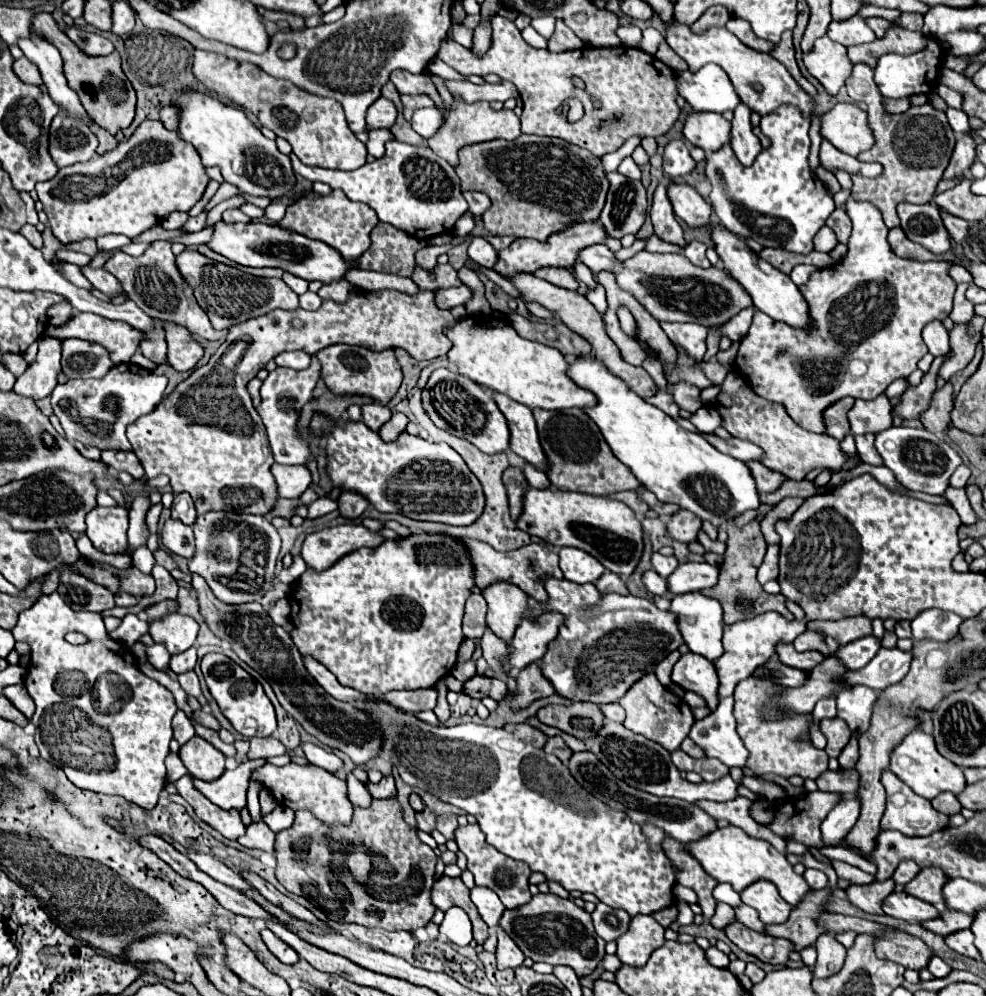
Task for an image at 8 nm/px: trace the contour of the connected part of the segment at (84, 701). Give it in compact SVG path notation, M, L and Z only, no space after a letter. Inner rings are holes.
M56 592L50 596L40 596L32 608L24 610L18 624L12 628L12 636L30 644L30 664L24 684L36 704L32 722L38 730L40 742L36 744L40 756L60 766L74 786L100 794L116 794L144 810L152 810L166 784L164 760L170 754L170 722L176 714L172 694L138 670L136 660L126 646L108 638L102 614L74 612ZM68 632L80 632L88 636L90 642L84 646L72 646L64 640Z

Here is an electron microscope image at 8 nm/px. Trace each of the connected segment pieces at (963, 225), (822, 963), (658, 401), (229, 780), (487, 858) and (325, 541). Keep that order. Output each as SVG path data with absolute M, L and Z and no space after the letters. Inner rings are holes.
M942 212L942 220L944 220L944 226L950 234L950 238L960 244L966 236L968 236L968 228L970 228L970 222L964 222L962 218L956 218L956 216L950 216L946 212Z
M822 934L816 940L816 950L818 950L818 962L814 966L816 978L834 976L836 972L840 972L846 960L846 948L840 946L832 934Z
M658 392L658 394L652 396L648 402L654 404L654 406L658 406L662 412L666 412L668 416L672 416L674 420L680 418L680 416L678 416L678 406L676 406L676 402L672 400L672 394L670 394L670 392Z
M246 760L236 770L226 770L214 782L194 780L194 784L210 802L220 806L222 810L242 810L246 808L250 772L260 768L264 762L266 760Z
M478 824L460 826L456 830L456 844L458 844L460 852L464 852L468 858L468 870L474 874L476 886L484 886L484 888L494 890L506 908L510 908L510 910L518 908L532 898L532 894L528 892L528 876L530 876L528 864L516 862L516 860L500 854L494 846L490 846L484 840L484 832L480 830Z
M342 524L312 532L302 544L302 558L308 568L318 572L330 568L336 560L358 548L376 548L384 542L384 536L370 532L362 524Z

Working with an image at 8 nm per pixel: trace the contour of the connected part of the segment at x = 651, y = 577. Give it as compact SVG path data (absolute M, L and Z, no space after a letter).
M648 570L648 572L642 576L642 580L644 580L644 586L646 586L652 594L672 600L672 594L668 592L668 584L666 584L666 580L664 580L662 576L658 576L654 570Z

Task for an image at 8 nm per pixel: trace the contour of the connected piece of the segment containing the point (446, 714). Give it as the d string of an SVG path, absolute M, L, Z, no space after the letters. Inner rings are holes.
M442 680L438 682L438 688L440 688L440 698L438 698L438 704L434 708L434 714L436 714L438 722L444 724L450 718L450 708L448 708L448 702L446 702L446 686L444 686Z

